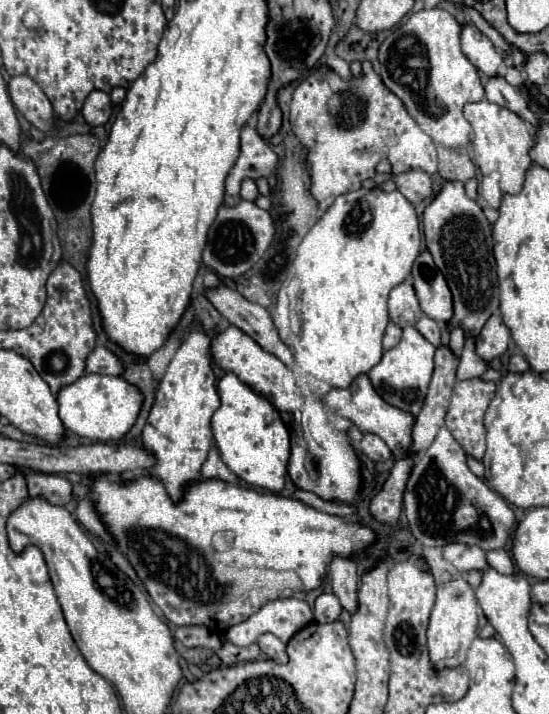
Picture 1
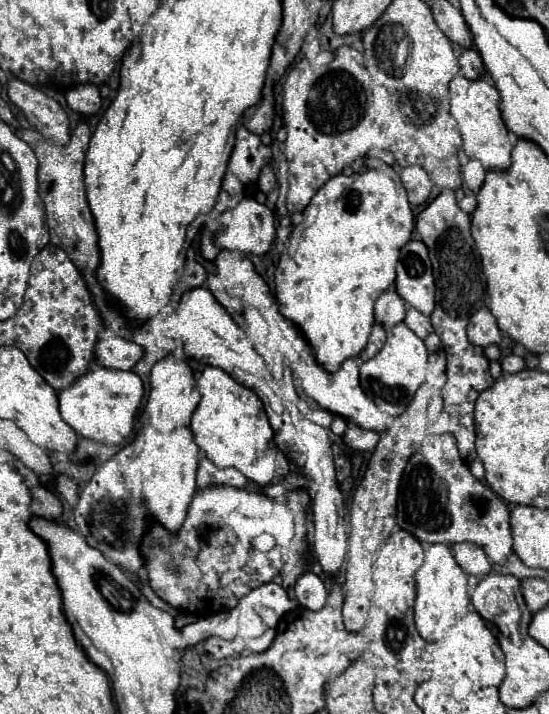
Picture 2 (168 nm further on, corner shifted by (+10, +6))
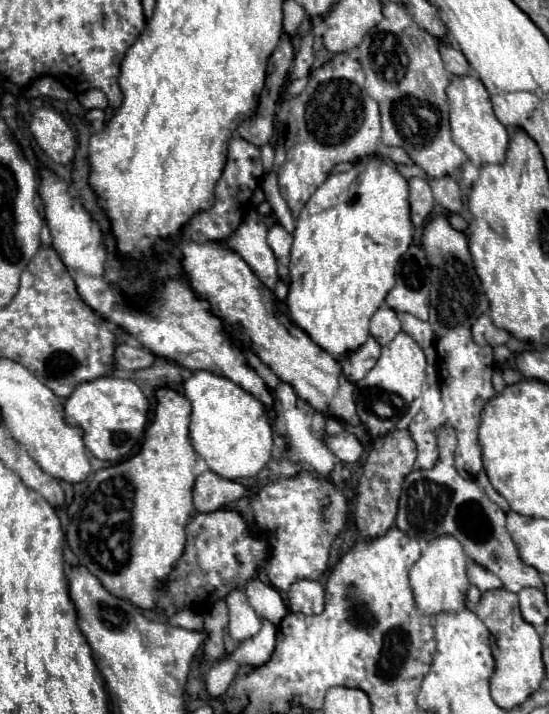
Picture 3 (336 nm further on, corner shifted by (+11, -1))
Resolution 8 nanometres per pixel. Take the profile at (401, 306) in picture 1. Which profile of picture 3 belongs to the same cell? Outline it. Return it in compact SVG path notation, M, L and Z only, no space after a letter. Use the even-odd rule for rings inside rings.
M382 305L370 319L370 335L380 343L386 345L390 343L402 329L402 323L396 315L396 311L392 311L388 305Z

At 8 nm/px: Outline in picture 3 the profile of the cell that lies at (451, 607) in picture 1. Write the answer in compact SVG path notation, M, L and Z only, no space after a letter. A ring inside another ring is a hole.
M442 535L428 541L422 557L410 569L410 585L414 591L416 609L422 615L432 617L440 611L462 611L466 607L466 591L470 587L466 579L466 563L466 555L454 537Z

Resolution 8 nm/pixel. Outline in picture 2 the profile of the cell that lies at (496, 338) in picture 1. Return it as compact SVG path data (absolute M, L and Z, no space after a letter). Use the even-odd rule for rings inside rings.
M479 308L467 326L467 338L475 346L489 346L489 344L501 344L501 330L497 326L495 316L489 312L489 308Z

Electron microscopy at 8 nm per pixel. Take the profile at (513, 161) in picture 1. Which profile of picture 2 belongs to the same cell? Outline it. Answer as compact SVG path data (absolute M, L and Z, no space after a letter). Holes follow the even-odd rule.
M457 74L451 84L451 116L457 120L461 136L463 136L463 150L469 158L475 158L483 164L487 172L491 170L505 170L511 164L511 150L515 148L515 134L511 134L501 116L501 96L495 84L489 84L491 78L483 76L479 80L467 80L463 74Z

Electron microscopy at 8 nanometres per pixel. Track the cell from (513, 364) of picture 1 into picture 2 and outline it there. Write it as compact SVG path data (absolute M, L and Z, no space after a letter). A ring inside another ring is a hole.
M509 354L509 356L501 358L501 366L505 372L519 372L525 368L525 360L517 354Z

